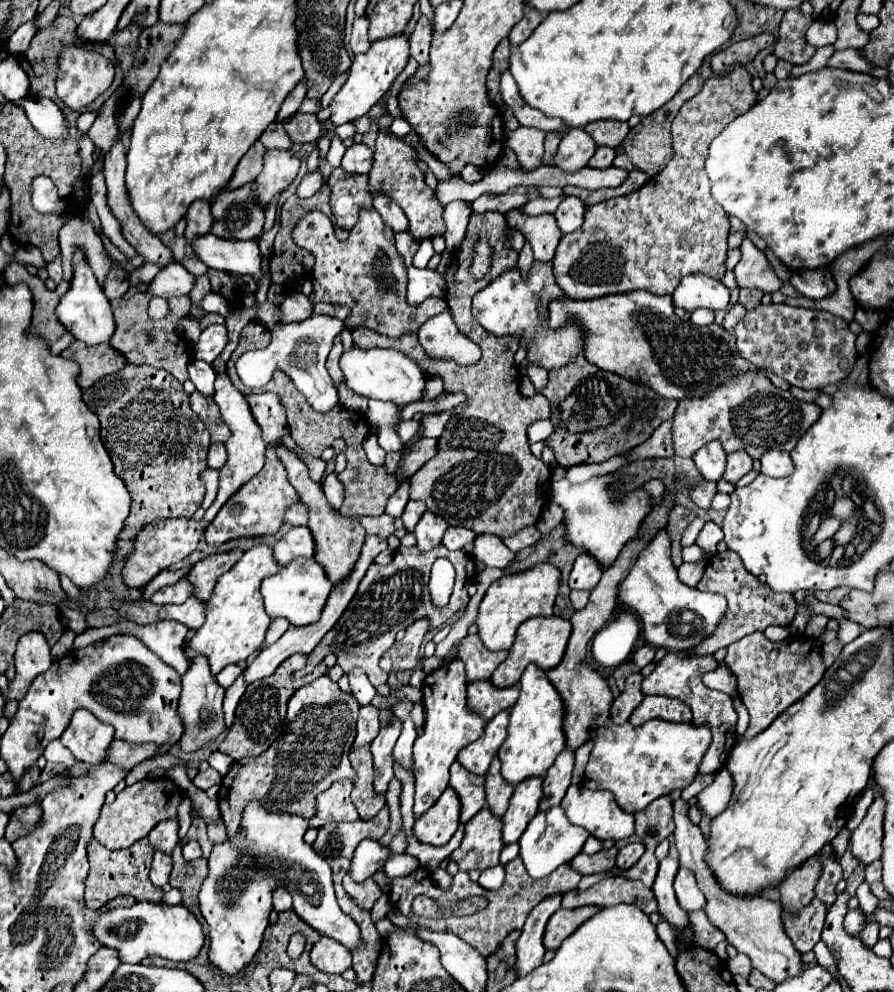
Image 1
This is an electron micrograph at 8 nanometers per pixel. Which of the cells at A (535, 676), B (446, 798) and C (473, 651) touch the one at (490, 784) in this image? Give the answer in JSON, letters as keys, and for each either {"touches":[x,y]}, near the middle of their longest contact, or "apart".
{"A":{"touches":[501,773]},"B":"apart","C":"apart"}

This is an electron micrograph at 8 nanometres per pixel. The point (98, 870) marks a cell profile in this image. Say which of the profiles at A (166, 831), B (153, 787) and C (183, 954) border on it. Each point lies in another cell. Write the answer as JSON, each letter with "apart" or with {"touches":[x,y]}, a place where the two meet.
{"A":{"touches":[150,844]},"B":{"touches":[116,849]},"C":{"touches":[148,902]}}

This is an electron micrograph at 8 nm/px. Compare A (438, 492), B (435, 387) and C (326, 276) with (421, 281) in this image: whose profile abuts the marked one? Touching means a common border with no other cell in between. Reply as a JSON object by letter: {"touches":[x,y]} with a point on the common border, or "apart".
{"A":{"touches":[445,285]},"B":"apart","C":{"touches":[406,292]}}

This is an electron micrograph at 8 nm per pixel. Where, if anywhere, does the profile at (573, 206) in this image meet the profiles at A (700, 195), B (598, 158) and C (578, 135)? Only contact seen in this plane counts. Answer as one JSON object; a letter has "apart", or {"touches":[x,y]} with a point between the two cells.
{"A":{"touches":[581,223]},"B":"apart","C":"apart"}

